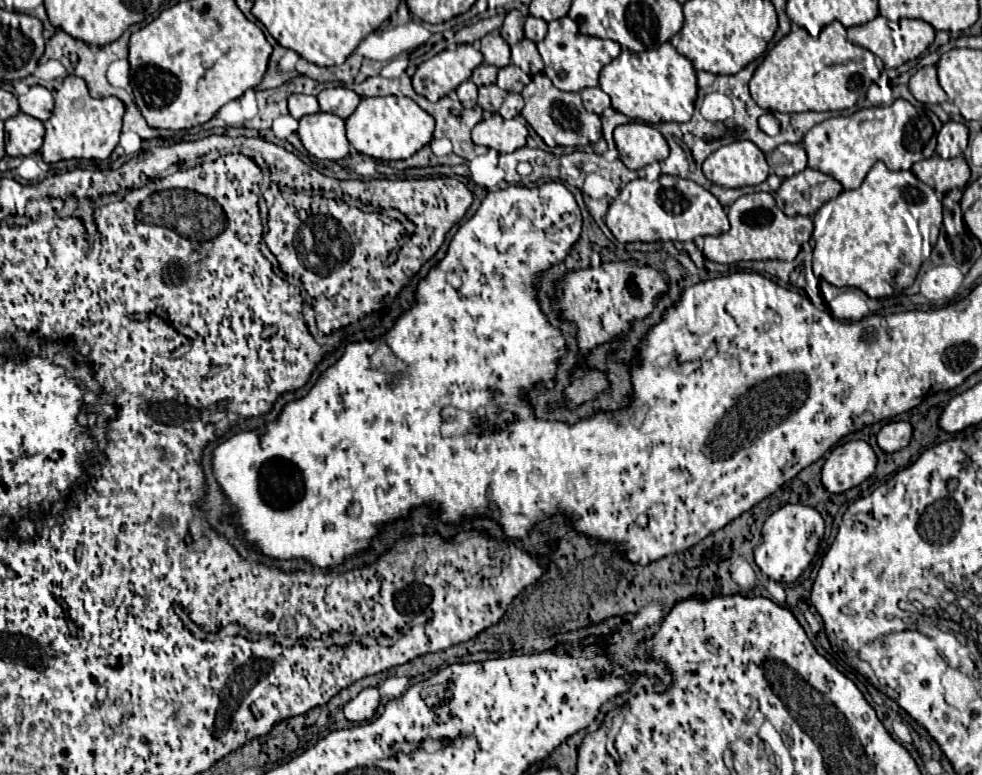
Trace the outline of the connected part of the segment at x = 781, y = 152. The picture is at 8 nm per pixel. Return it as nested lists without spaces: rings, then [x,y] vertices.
[[[780,144],[780,148],[770,152],[766,160],[768,160],[770,172],[780,178],[794,176],[806,168],[806,152],[798,144]]]

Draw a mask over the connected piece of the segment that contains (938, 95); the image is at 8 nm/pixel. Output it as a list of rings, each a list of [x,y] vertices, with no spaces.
[[[924,66],[910,78],[910,92],[922,104],[942,104],[948,96],[938,84],[936,66]]]

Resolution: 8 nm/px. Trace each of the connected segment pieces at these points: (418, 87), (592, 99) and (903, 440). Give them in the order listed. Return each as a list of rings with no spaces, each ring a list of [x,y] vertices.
[[[460,44],[456,50],[444,50],[422,62],[412,76],[414,90],[436,102],[462,82],[470,80],[472,70],[482,64],[482,54],[472,44]]]
[[[586,88],[580,92],[582,94],[582,100],[584,100],[584,106],[588,112],[594,112],[594,114],[602,114],[604,108],[610,106],[610,98],[606,92],[602,92],[602,88]]]
[[[888,422],[878,432],[878,446],[884,452],[896,452],[910,444],[912,438],[912,424],[910,422]]]

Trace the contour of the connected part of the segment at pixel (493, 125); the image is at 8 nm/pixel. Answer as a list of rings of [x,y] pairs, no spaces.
[[[498,112],[478,122],[472,130],[472,142],[478,146],[494,148],[498,152],[514,152],[526,146],[528,128],[520,116],[506,120]]]

